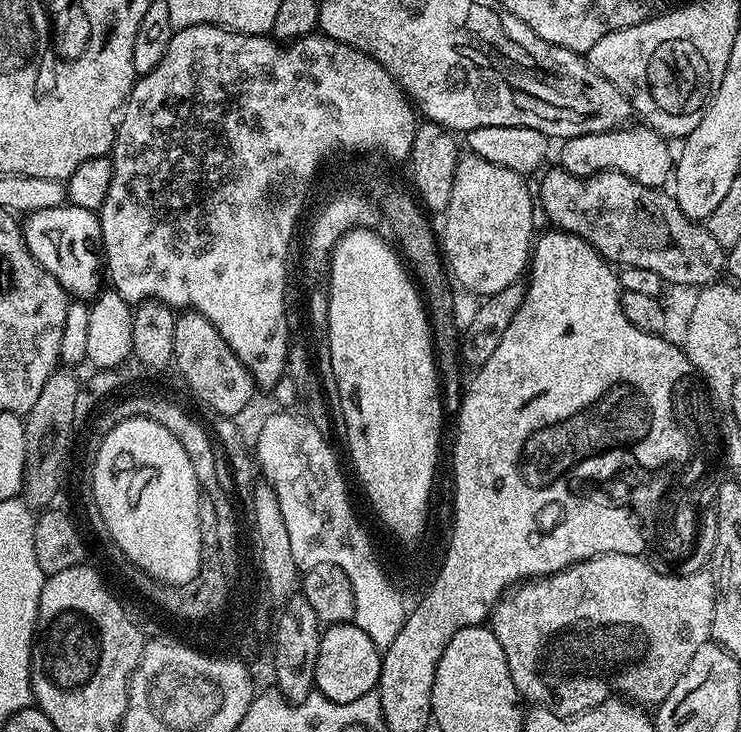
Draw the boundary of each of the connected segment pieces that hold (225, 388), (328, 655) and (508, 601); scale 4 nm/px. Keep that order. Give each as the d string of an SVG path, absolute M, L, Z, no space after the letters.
M185 311L177 315L174 330L174 364L180 367L188 388L220 418L236 418L239 412L252 400L252 395L258 392L258 385L253 380L250 370L242 366L242 362L234 354L218 334L218 330L201 312Z
M354 622L330 624L323 629L316 659L315 691L334 703L350 703L373 691L380 682L381 649Z
M606 554L572 564L552 576L533 578L505 592L492 609L490 627L506 654L506 666L510 666L510 678L514 678L514 686L525 701L536 700L532 702L562 716L578 716L613 698L623 698L637 706L649 706L648 704L659 706L670 694L670 690L674 690L674 682L678 682L686 666L690 666L690 658L698 654L701 646L709 643L716 593L716 584L712 581L711 571L701 570L685 576L679 574L671 576L668 572L659 572L647 559L630 554Z

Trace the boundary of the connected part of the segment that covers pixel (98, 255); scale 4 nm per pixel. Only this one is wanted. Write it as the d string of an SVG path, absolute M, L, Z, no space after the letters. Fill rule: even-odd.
M65 202L50 210L27 213L22 231L32 257L73 297L92 298L101 291L102 245L97 213Z

